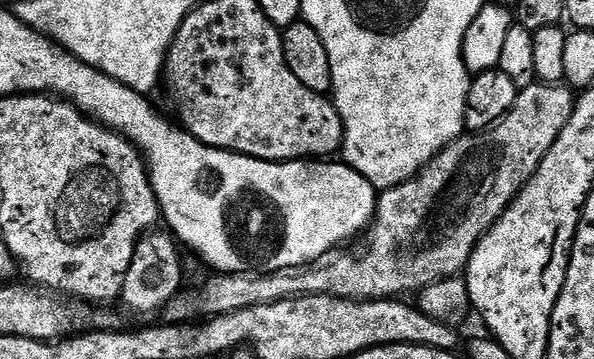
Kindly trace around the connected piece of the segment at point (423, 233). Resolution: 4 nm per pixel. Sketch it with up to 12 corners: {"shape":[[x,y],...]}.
{"shape":[[536,81],[378,196],[350,249],[212,274],[166,322],[458,276],[531,180],[576,92]]}

